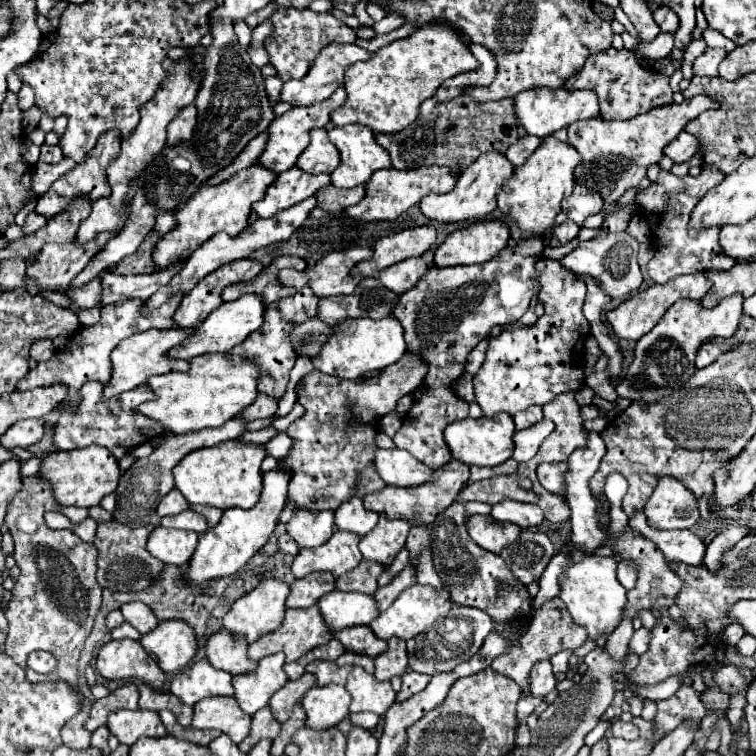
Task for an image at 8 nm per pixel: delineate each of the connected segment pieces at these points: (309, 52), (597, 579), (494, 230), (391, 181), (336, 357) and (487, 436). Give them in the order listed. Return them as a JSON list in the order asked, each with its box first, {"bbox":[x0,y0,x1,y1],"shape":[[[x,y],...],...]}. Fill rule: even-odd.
[{"bbox":[264,8,356,82],"shape":[[[278,8],[272,16],[270,22],[274,24],[274,32],[270,38],[266,38],[264,48],[270,56],[270,64],[276,68],[278,76],[282,82],[288,82],[292,78],[302,78],[314,58],[320,54],[320,50],[332,42],[342,42],[350,44],[356,40],[356,32],[338,22],[332,14],[316,14],[310,12],[308,8]]]},{"bbox":[558,554,626,640],"shape":[[[592,554],[586,556],[582,562],[574,562],[566,574],[568,576],[566,580],[562,580],[562,592],[558,598],[566,602],[574,622],[588,630],[590,640],[612,634],[622,620],[622,612],[626,606],[626,588],[616,578],[616,562],[612,558]]]},{"bbox":[434,220,508,268],"shape":[[[498,220],[474,222],[452,232],[444,240],[444,244],[434,252],[434,266],[448,268],[488,262],[506,248],[508,238],[508,226]]]},{"bbox":[346,166,456,222],"shape":[[[434,166],[434,168],[420,168],[420,170],[410,170],[410,172],[398,172],[394,168],[374,172],[370,178],[370,184],[366,184],[366,198],[356,204],[346,208],[346,216],[356,220],[356,222],[376,222],[376,220],[396,220],[400,214],[404,214],[408,208],[416,206],[424,196],[430,192],[436,194],[446,194],[454,188],[456,178],[448,168]]]},{"bbox":[312,316,406,380],"shape":[[[394,316],[384,318],[384,320],[370,320],[370,318],[352,320],[350,318],[332,326],[332,334],[328,336],[326,344],[322,344],[320,354],[312,358],[312,364],[316,370],[324,374],[354,380],[354,378],[364,376],[366,372],[380,370],[398,362],[404,352],[406,352],[404,330]]]},{"bbox":[444,414,514,466],"shape":[[[498,414],[490,420],[486,420],[486,418],[478,418],[478,420],[464,418],[460,422],[448,424],[444,430],[444,438],[446,438],[446,444],[450,448],[452,458],[460,460],[468,466],[472,466],[472,464],[476,464],[476,466],[498,466],[498,464],[506,462],[514,450],[512,434],[514,434],[514,422],[512,422],[512,416],[506,416],[506,414]]]}]

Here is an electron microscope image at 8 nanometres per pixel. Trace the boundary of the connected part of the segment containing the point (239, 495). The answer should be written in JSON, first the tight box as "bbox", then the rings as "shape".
{"bbox":[174,440,264,510],"shape":[[[234,440],[222,442],[212,448],[200,448],[190,452],[174,470],[174,484],[190,506],[206,504],[220,510],[228,508],[252,508],[262,492],[260,464],[264,460],[264,448],[260,444],[242,446]]]}

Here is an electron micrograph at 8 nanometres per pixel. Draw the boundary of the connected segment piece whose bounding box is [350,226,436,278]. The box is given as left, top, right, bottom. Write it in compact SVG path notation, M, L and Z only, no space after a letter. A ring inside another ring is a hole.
M432 226L406 228L392 236L384 236L374 244L374 256L370 260L358 262L352 268L352 276L378 278L390 264L402 262L410 256L422 256L436 242L436 230Z

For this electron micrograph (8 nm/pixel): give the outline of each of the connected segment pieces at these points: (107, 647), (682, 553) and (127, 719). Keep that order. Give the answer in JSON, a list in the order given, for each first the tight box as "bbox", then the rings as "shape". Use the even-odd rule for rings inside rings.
[{"bbox":[96,640,166,690],"shape":[[[110,640],[98,652],[96,670],[106,680],[142,680],[144,684],[160,690],[166,674],[144,652],[138,640]]]},{"bbox":[630,512,706,566],"shape":[[[636,512],[630,518],[630,528],[644,538],[650,538],[670,562],[682,562],[688,566],[702,566],[706,544],[690,530],[670,530],[658,532],[646,524],[644,512]]]},{"bbox":[106,710,166,746],"shape":[[[116,710],[108,716],[106,726],[120,744],[128,746],[132,746],[142,736],[160,738],[166,734],[158,714],[152,710]]]}]

